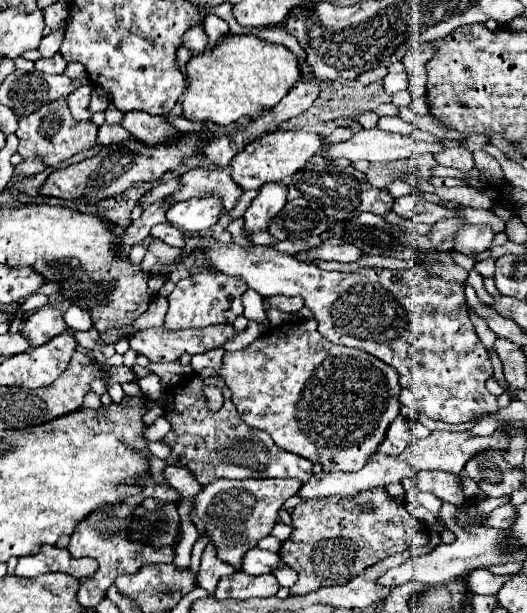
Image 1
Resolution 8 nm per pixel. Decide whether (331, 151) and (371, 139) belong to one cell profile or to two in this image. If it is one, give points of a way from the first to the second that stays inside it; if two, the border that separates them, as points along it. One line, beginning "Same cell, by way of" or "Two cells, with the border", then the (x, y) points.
Same cell, by way of (371, 143)

